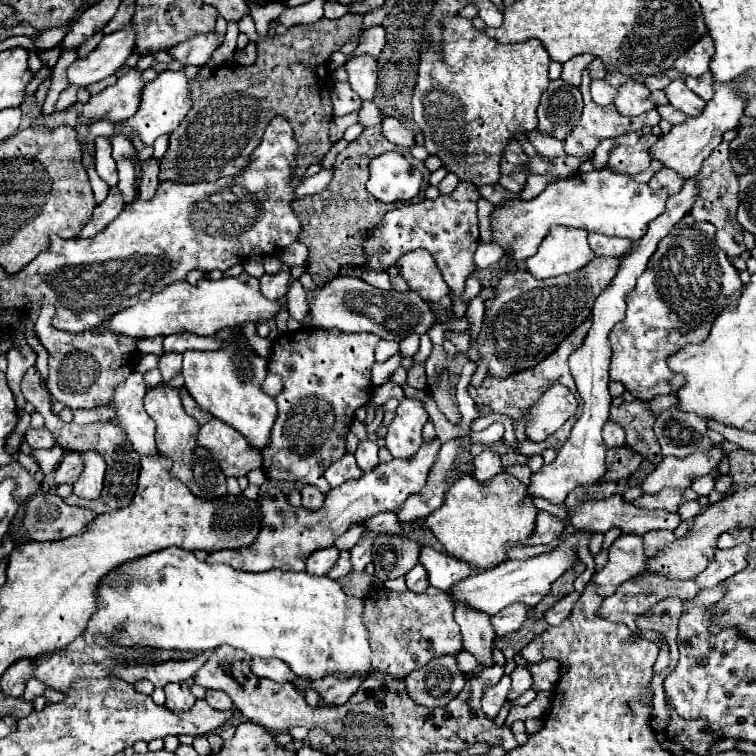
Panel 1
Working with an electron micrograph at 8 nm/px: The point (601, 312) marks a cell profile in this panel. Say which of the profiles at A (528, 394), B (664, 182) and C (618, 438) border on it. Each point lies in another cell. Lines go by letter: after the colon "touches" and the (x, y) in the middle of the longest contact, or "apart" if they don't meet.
A: touches (571, 354)
B: touches (678, 190)
C: touches (602, 436)

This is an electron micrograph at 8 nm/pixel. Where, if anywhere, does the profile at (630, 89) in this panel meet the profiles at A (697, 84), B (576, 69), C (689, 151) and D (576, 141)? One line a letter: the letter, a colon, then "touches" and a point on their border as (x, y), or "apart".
A: apart
B: apart
C: apart
D: touches (631, 116)

